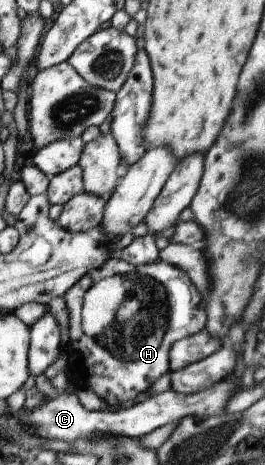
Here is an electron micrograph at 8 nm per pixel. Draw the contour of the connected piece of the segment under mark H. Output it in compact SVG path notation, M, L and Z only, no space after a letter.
M115 255L100 268L90 269L63 297L69 313L68 345L71 353L80 359L87 373L87 386L110 405L119 405L127 399L134 400L167 371L172 371L170 351L173 344L189 335L201 333L207 325L205 297L199 293L190 275L161 259L136 266Z

